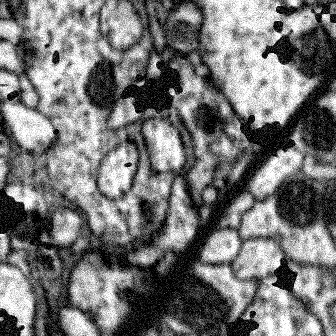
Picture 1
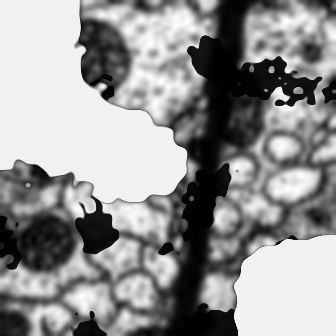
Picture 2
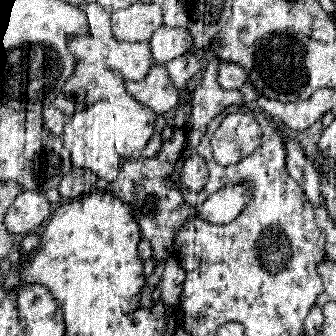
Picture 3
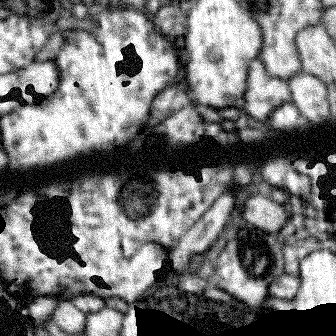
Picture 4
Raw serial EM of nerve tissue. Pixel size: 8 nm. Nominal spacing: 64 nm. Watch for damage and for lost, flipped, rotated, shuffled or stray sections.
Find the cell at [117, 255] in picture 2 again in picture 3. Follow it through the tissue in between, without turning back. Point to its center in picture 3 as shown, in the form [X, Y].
[154, 90]

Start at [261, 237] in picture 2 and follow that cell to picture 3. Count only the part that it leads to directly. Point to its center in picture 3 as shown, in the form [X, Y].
[331, 140]

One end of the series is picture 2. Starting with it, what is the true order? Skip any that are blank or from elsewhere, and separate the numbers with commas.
2, 1, 4, 3

